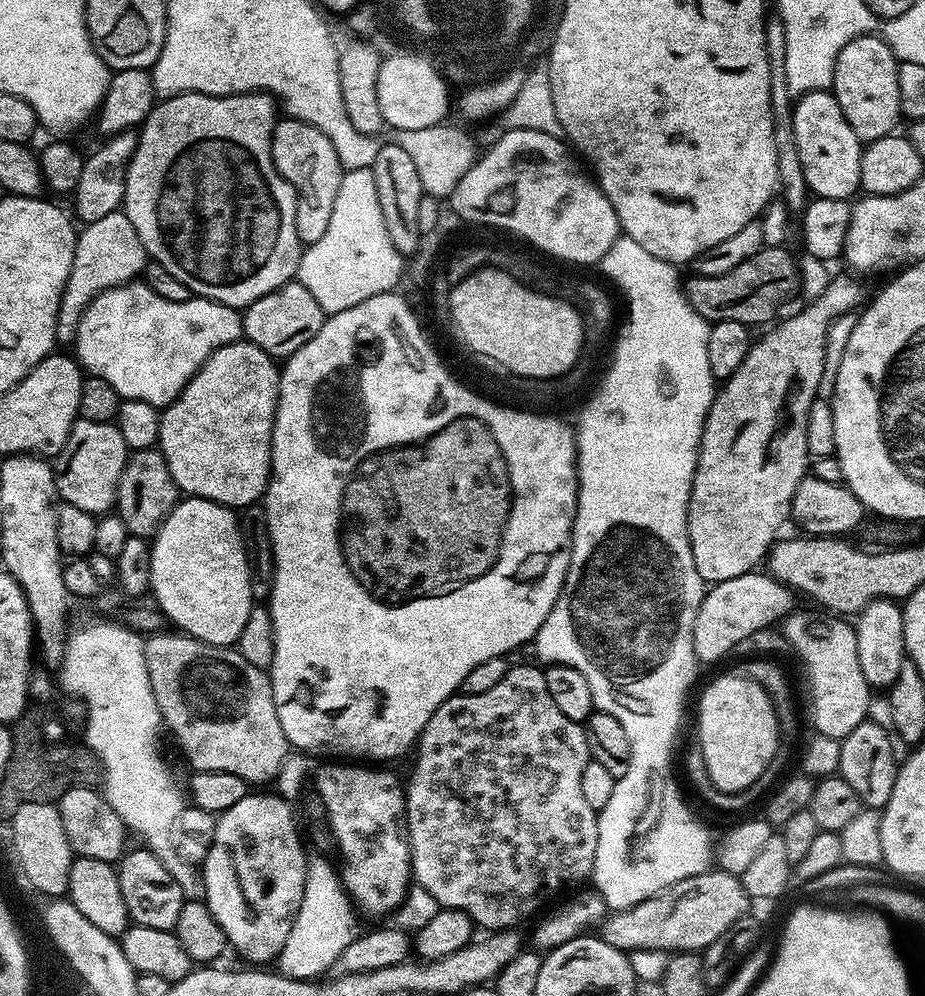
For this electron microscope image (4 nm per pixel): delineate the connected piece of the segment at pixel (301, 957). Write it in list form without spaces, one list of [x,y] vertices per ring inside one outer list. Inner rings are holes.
[[[316,856],[307,861],[304,877],[304,897],[300,908],[296,911],[296,919],[286,938],[278,957],[279,971],[294,980],[316,978],[323,968],[333,967],[334,958],[354,938],[352,932],[353,901],[344,890],[343,883],[337,873],[323,860]]]

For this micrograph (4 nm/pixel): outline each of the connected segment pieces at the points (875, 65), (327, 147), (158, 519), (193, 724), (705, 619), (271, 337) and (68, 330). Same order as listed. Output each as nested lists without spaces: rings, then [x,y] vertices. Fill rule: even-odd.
[[[876,34],[854,38],[842,46],[838,54],[830,91],[838,106],[842,106],[842,114],[846,114],[850,130],[854,130],[861,142],[893,135],[897,131],[896,123],[901,123],[897,63],[892,47]]]
[[[280,118],[272,131],[272,161],[280,171],[281,181],[296,187],[296,229],[301,245],[318,242],[318,238],[326,234],[326,226],[330,226],[330,214],[334,211],[334,198],[338,198],[342,175],[334,142],[313,124]]]
[[[159,447],[138,448],[129,455],[126,466],[122,470],[122,478],[116,487],[115,515],[122,518],[128,528],[129,535],[149,537],[160,527],[165,516],[176,507],[178,503],[178,489],[174,478],[170,474],[170,466],[160,452]]]
[[[152,634],[144,640],[143,656],[146,658],[148,667],[148,677],[150,686],[154,690],[154,698],[160,707],[160,718],[165,729],[168,728],[176,735],[176,740],[180,743],[180,748],[184,751],[184,756],[193,765],[191,766],[197,772],[229,772],[235,776],[241,776],[244,781],[268,780],[279,773],[284,757],[289,755],[290,745],[288,739],[284,737],[282,726],[278,722],[276,713],[276,703],[272,697],[272,682],[269,673],[263,668],[256,668],[246,658],[242,658],[239,650],[232,646],[221,646],[218,644],[208,644],[205,640],[198,640],[195,636],[187,634],[175,634],[176,636],[160,636],[161,634]]]
[[[753,570],[738,578],[721,580],[705,591],[704,600],[696,612],[696,621],[692,627],[692,648],[696,652],[697,661],[722,659],[748,635],[775,625],[775,620],[782,619],[791,610],[793,589],[761,572]]]
[[[289,282],[283,284],[278,290],[258,298],[258,302],[248,305],[242,312],[244,318],[243,339],[249,344],[258,346],[273,358],[287,358],[293,356],[298,349],[306,346],[318,330],[322,330],[326,319],[326,313],[322,306],[318,306],[318,301],[306,286],[299,282]]]
[[[124,211],[111,212],[106,218],[98,218],[98,222],[90,222],[79,229],[74,250],[74,262],[70,266],[70,278],[66,278],[64,293],[60,299],[58,324],[56,326],[57,341],[71,341],[76,334],[76,327],[90,302],[111,288],[133,283],[136,276],[145,271],[150,263],[148,251],[138,238],[138,230],[130,222]]]

